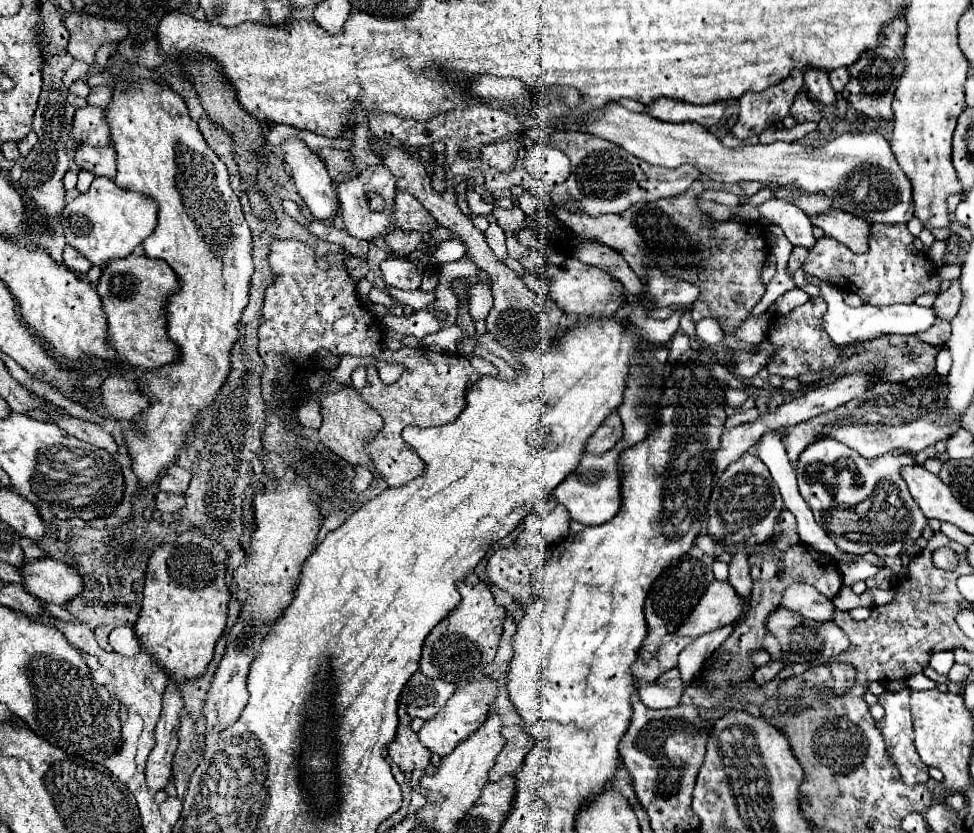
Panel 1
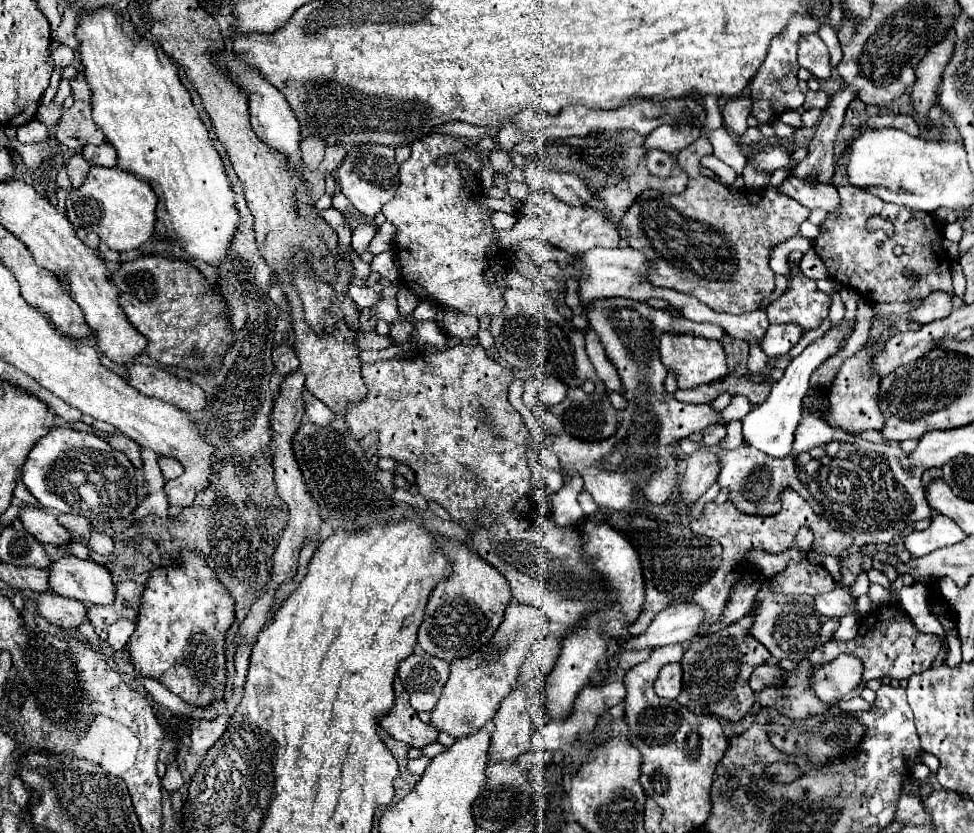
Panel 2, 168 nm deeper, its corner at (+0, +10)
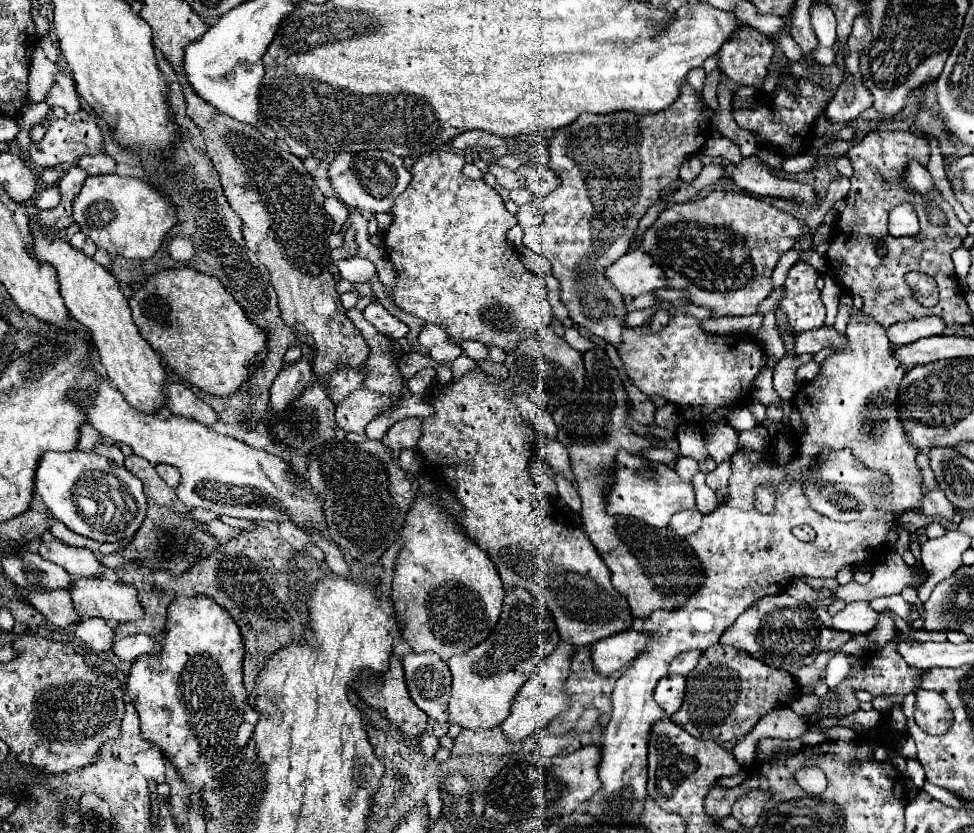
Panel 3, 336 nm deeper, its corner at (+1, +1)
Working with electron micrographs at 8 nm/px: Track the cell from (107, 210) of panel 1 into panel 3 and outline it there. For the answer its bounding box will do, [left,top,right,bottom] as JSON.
[74,173,178,259]

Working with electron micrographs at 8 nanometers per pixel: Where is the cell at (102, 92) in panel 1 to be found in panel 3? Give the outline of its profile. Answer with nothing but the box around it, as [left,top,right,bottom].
[44,73,80,113]

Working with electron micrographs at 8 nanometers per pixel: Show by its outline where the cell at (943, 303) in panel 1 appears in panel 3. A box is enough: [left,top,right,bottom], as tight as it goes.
[888,315,946,345]

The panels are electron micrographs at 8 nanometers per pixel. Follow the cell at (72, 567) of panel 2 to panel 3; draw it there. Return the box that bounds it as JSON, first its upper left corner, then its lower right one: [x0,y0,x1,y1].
[70,579,144,623]

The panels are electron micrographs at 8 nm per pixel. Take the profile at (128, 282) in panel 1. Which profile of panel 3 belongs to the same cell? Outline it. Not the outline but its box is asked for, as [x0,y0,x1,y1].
[130,269,266,397]

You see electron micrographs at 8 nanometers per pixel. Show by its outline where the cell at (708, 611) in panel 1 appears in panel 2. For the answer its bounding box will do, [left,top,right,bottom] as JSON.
[623,602,705,650]

